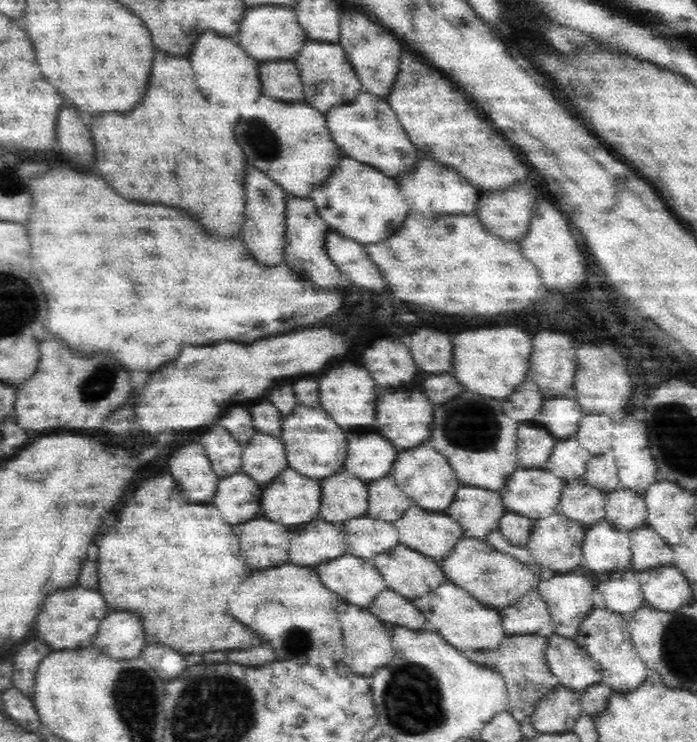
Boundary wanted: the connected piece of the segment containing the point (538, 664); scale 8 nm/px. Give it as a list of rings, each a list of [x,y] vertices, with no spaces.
[[[508,634],[502,640],[502,644],[494,650],[464,650],[462,654],[476,664],[484,664],[487,669],[492,669],[502,677],[507,696],[506,713],[522,722],[534,712],[545,694],[552,693],[559,685],[558,678],[552,675],[545,661],[549,646],[549,635]]]

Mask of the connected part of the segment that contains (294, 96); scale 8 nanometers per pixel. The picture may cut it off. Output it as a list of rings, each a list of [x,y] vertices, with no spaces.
[[[294,59],[263,61],[261,77],[264,81],[264,94],[290,101],[305,99],[306,83],[301,67]]]

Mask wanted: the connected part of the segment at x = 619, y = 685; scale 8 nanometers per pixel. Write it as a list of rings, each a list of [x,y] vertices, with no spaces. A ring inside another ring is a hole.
[[[594,607],[582,621],[581,629],[574,638],[583,653],[600,665],[603,674],[601,682],[623,693],[636,690],[651,675],[651,670],[637,654],[627,621],[620,613]]]

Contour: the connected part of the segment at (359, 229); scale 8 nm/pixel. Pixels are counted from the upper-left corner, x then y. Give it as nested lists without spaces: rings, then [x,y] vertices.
[[[348,156],[341,162],[337,173],[326,182],[326,186],[314,189],[310,195],[315,200],[318,212],[332,230],[356,242],[373,245],[394,236],[409,216],[412,206],[398,184],[401,184],[398,178]]]

